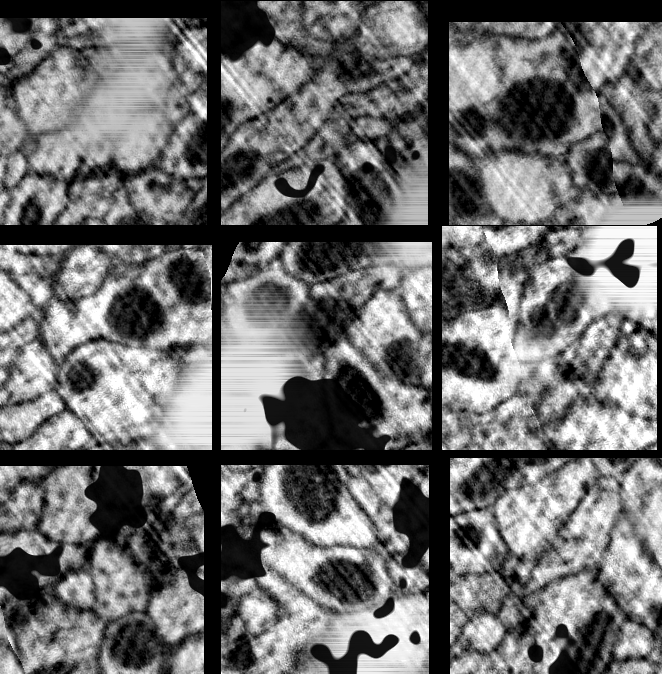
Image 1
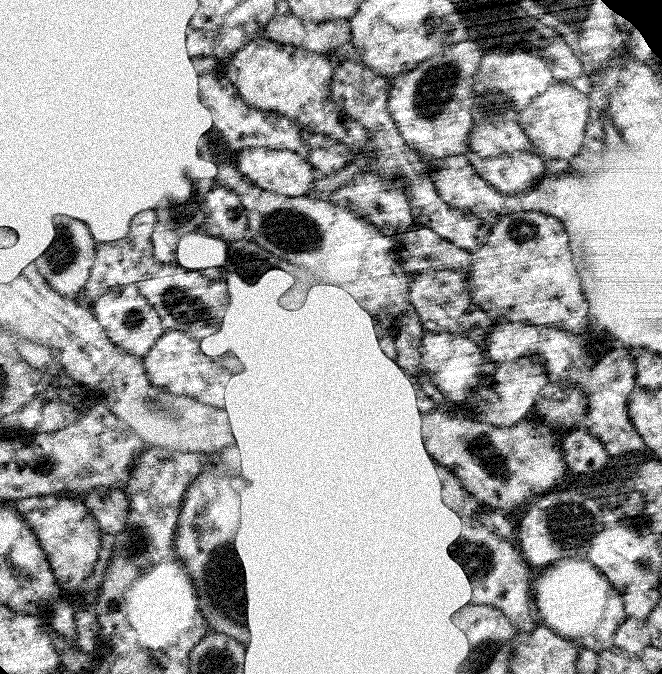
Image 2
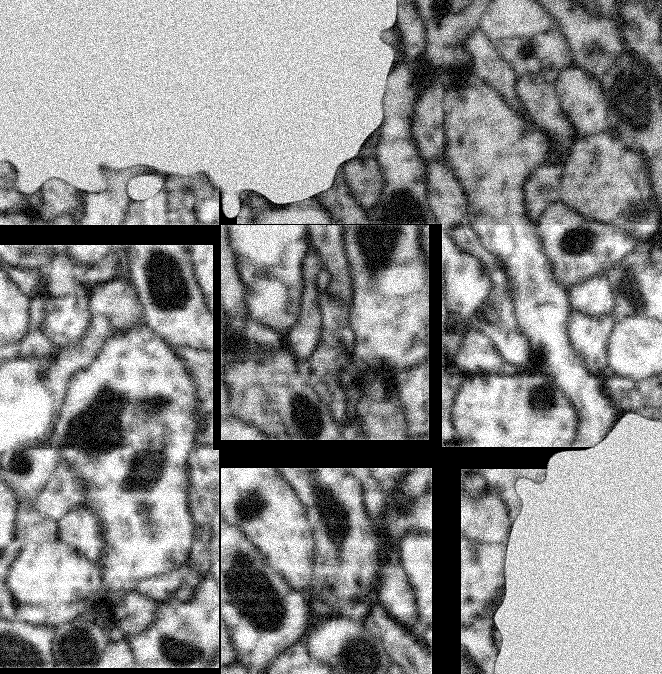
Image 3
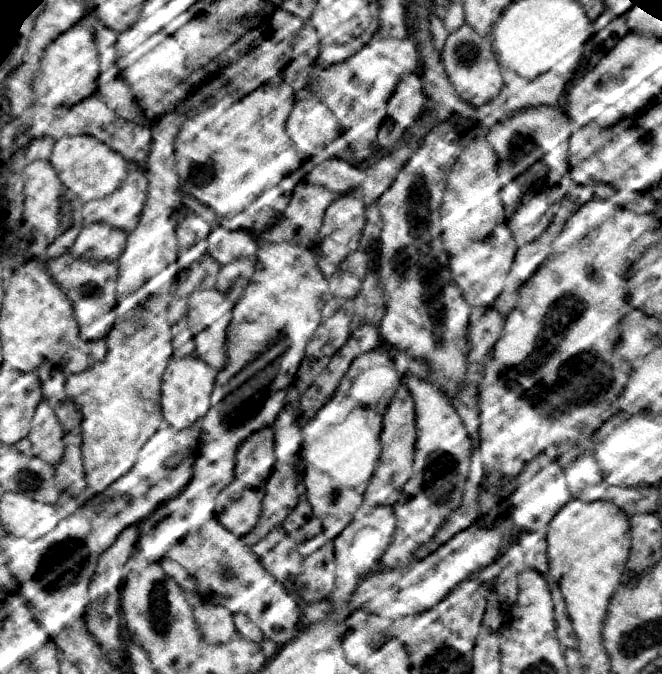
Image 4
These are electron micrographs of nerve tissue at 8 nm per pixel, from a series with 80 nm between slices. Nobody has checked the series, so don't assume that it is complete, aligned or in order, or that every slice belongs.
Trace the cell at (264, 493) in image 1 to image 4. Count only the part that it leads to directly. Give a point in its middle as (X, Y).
(275, 316)

